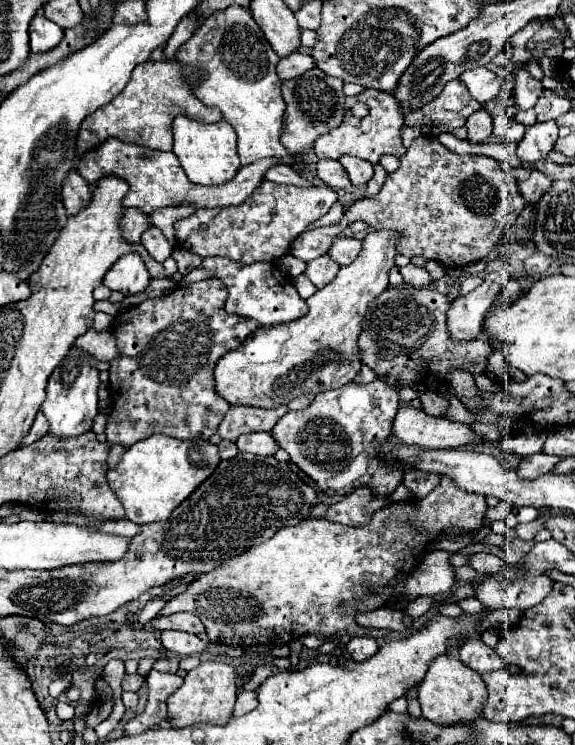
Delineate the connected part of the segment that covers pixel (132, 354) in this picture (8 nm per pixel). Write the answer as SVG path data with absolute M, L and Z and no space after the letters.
M206 279L176 287L164 297L146 299L116 317L114 335L118 339L120 357L110 363L110 397L114 407L108 411L106 439L130 447L148 435L162 433L174 439L210 439L230 405L214 391L214 365L226 353L242 345L242 341L258 329L254 319L232 315L224 309L228 289L220 279Z

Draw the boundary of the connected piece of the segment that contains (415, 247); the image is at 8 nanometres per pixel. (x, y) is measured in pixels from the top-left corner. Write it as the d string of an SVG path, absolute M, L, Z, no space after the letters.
M422 135L408 147L406 155L400 157L400 169L386 177L386 183L376 197L356 201L352 207L348 207L348 211L344 211L340 223L336 225L300 233L290 247L290 255L308 263L310 259L324 255L334 243L332 239L336 239L350 223L364 221L368 227L376 231L392 229L400 233L400 237L396 239L396 251L400 255L406 255L406 257L420 255L424 259L434 259L448 269L464 267L472 261L484 259L492 249L496 249L496 245L504 237L504 231L516 221L522 207L524 207L524 199L522 195L518 195L518 181L512 175L504 173L498 161L482 155L452 153L436 137Z

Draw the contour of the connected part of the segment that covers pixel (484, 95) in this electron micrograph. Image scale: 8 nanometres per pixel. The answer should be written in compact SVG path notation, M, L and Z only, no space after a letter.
M478 67L478 69L470 69L470 71L464 71L458 81L462 81L470 95L478 101L478 103L488 103L490 99L494 99L500 91L502 91L502 83L504 79L498 77L496 73L488 71L486 67Z

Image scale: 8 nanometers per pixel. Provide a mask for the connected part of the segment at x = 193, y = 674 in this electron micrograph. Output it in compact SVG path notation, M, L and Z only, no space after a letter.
M206 661L192 669L184 685L168 697L168 719L174 729L190 727L194 723L212 723L212 725L226 725L232 717L236 691L238 691L238 677L234 667L220 663L220 661Z

